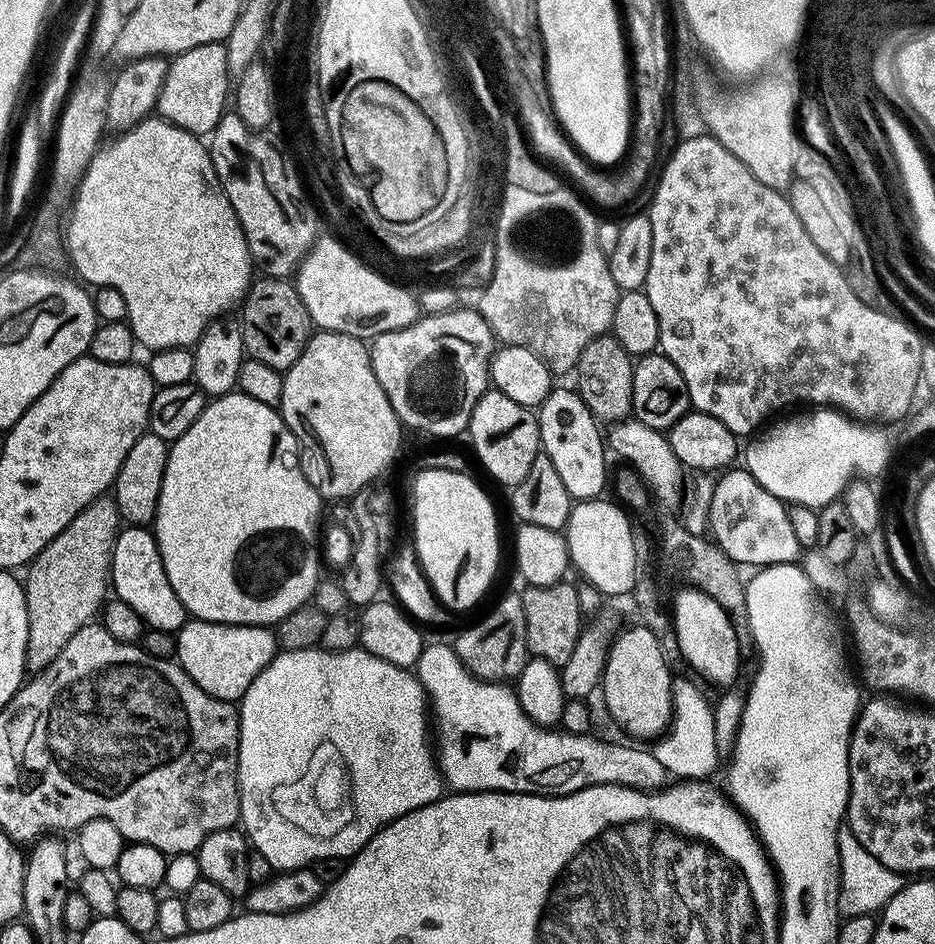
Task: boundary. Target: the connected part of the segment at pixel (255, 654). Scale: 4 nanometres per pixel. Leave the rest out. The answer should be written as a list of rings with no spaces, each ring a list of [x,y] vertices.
[[[189,619],[175,633],[176,654],[184,673],[206,694],[219,700],[239,701],[246,694],[250,682],[278,655],[276,633],[268,626],[250,624],[215,624],[209,620]]]

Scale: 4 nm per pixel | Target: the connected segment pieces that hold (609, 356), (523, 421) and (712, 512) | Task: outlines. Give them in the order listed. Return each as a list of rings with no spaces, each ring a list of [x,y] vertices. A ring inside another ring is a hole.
[[[605,334],[591,340],[579,356],[574,369],[574,377],[576,376],[574,388],[580,393],[582,402],[586,402],[586,406],[597,421],[615,422],[629,419],[632,412],[633,366],[633,357],[611,334]]]
[[[495,388],[488,389],[471,412],[468,429],[474,450],[487,472],[507,488],[516,487],[528,474],[540,452],[540,427],[537,415],[529,408]]]
[[[733,467],[720,478],[712,488],[712,497],[706,507],[706,524],[711,539],[718,547],[736,565],[753,564],[756,570],[777,564],[797,563],[801,559],[802,549],[790,527],[785,501],[770,494],[770,490],[763,488],[743,467]]]

